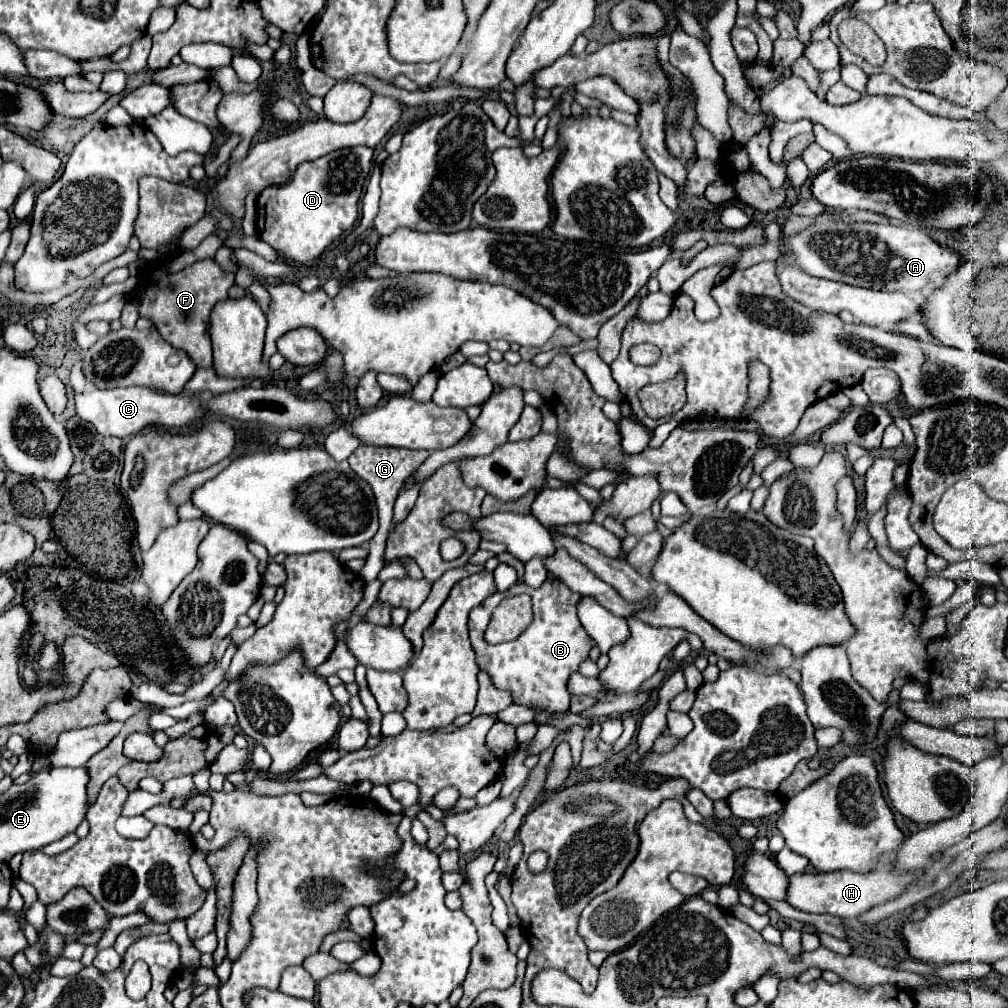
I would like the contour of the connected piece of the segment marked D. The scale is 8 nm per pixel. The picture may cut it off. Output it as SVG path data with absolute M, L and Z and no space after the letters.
M346 147L328 153L316 161L306 161L298 165L294 179L286 187L268 187L258 197L258 235L262 241L272 245L280 255L296 263L308 263L316 259L334 239L350 231L358 219L358 199L362 193L364 179L370 173L370 163L374 159L374 149L370 147Z

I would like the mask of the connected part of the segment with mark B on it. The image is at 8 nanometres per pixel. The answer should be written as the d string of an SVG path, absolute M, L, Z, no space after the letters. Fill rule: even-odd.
M546 581L540 589L532 589L528 585L514 585L506 593L490 595L482 605L478 605L470 613L468 629L478 665L482 671L490 673L496 687L508 689L512 693L514 703L528 705L532 709L542 707L548 713L568 709L570 705L570 693L566 689L568 677L572 671L578 671L578 665L588 657L588 651L594 645L594 641L590 641L590 637L586 635L576 617L578 599L580 597L574 595L560 581ZM520 593L528 593L532 597L532 609L534 609L532 625L516 641L498 643L498 645L486 643L484 631L490 623L496 605L506 595L520 595Z

